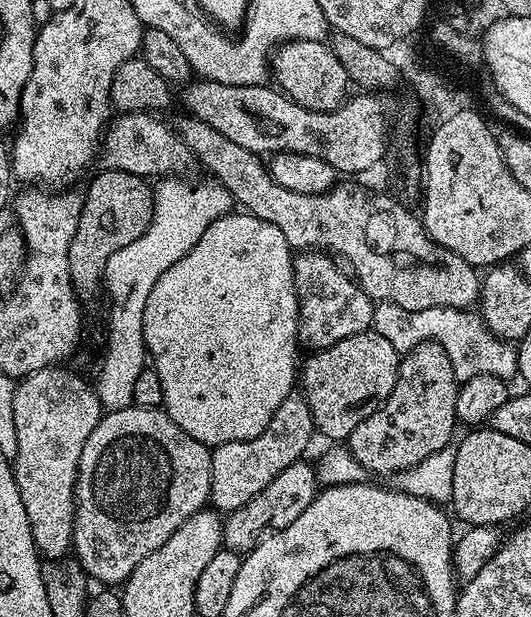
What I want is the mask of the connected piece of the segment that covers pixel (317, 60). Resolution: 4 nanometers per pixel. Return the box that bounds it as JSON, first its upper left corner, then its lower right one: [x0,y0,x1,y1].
[270,40,350,112]

